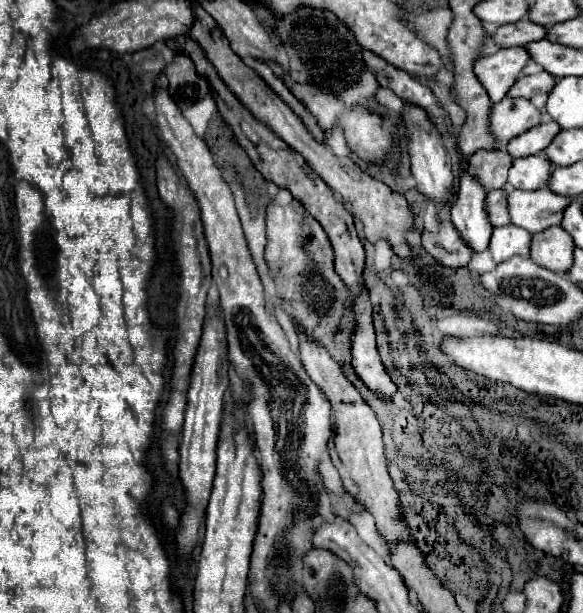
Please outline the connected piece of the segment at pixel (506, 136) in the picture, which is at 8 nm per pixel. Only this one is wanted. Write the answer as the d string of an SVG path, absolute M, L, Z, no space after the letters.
M507 96L491 110L491 132L499 140L495 148L503 148L513 136L531 130L541 122L541 110L527 98Z

